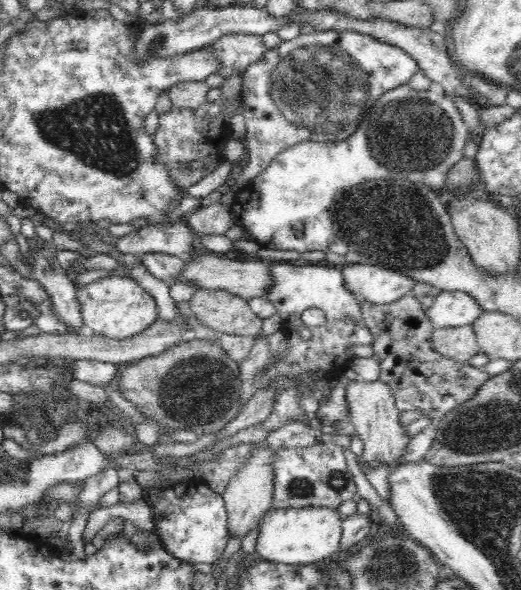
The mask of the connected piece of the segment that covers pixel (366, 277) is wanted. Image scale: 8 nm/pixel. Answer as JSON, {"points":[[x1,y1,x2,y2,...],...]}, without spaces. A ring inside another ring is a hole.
{"points":[[354,263,341,267,344,285,363,301,391,304,412,292,415,280,375,264]]}

